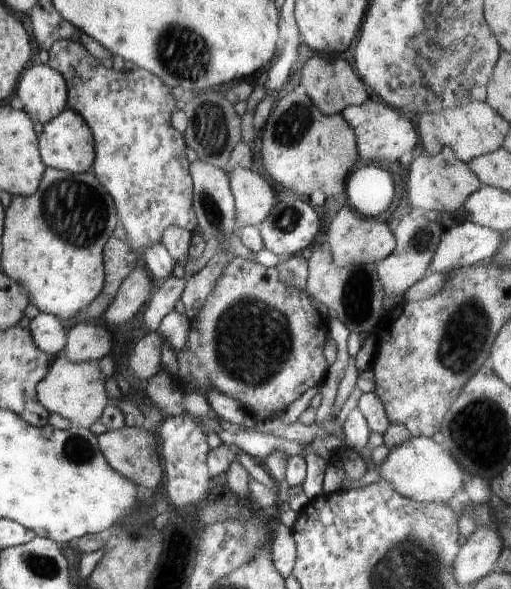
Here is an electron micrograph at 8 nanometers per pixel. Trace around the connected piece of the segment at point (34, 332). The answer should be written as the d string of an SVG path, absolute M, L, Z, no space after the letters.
M41 312L36 318L31 319L28 329L35 345L48 356L56 356L65 349L67 332L54 315Z

